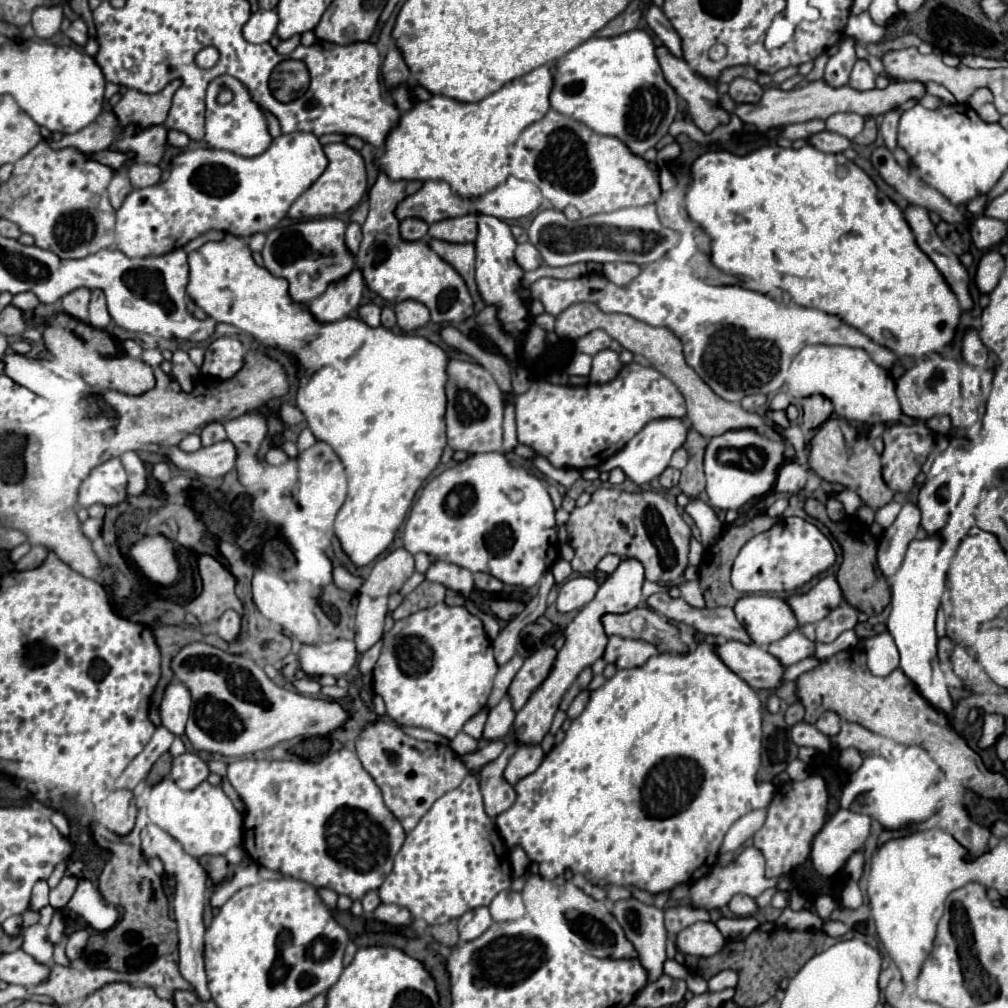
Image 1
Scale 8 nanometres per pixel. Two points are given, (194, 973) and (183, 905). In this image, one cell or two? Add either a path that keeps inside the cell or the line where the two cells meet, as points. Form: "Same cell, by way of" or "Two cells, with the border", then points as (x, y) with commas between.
Same cell, by way of (187, 956)

